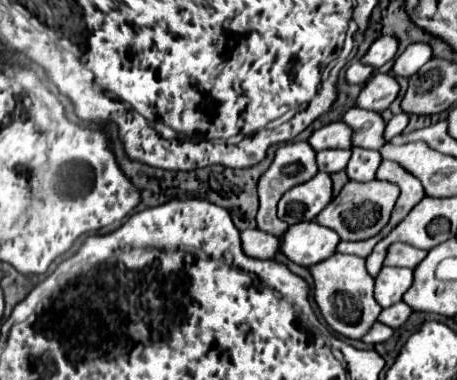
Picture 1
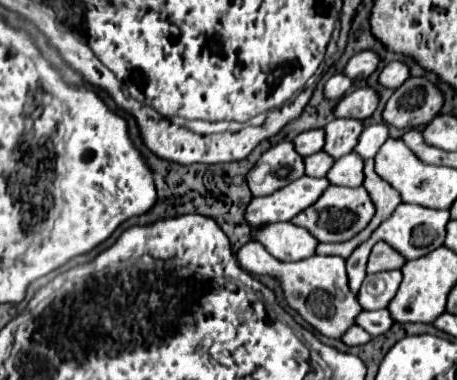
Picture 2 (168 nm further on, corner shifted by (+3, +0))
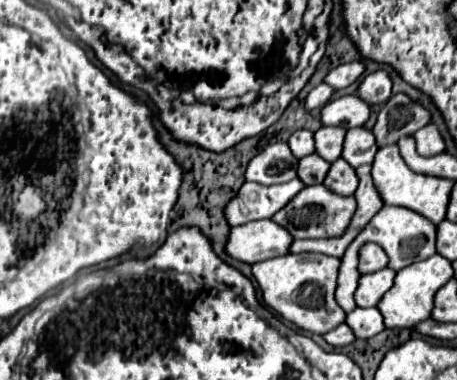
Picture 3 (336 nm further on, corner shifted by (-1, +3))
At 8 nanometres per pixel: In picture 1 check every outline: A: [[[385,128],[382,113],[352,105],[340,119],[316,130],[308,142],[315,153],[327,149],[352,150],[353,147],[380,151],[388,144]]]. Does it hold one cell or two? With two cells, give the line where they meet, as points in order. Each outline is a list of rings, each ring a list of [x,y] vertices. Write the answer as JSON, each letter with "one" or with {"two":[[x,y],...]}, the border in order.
{"A":{"two":[[339,119],[351,128],[354,146]]}}

